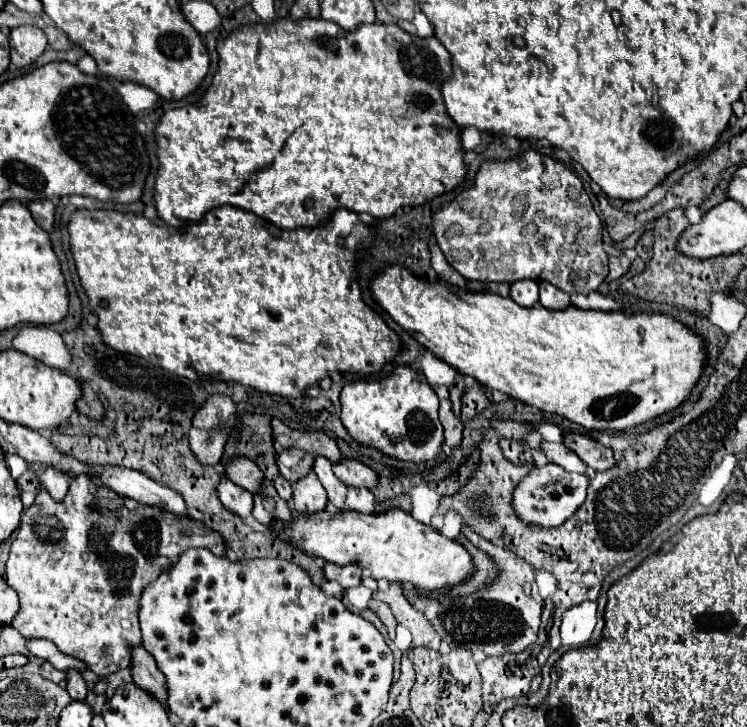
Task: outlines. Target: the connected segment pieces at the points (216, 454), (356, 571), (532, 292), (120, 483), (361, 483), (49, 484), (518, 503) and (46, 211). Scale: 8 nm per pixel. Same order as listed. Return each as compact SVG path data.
M190 428L190 448L196 460L200 460L200 464L204 466L216 466L226 444L224 436L226 436L224 430L204 432L198 428Z
M326 564L324 566L324 574L328 580L338 582L344 590L360 586L362 580L362 568L356 564L348 564L348 566L338 566L338 564Z
M518 280L510 286L510 296L516 304L532 308L538 302L538 282L534 280Z
M104 466L100 472L100 482L112 488L120 496L128 496L140 504L152 504L164 508L166 512L176 512L178 516L186 516L186 504L182 496L168 486L162 486L142 472L118 468L118 466Z
M342 458L342 462L334 466L334 474L336 474L338 480L342 480L350 488L368 488L368 490L372 490L378 484L378 476L372 468L364 466L362 462L348 460L348 458Z
M48 468L44 472L38 472L38 482L40 482L40 488L46 490L54 500L64 500L66 492L68 492L68 474L64 472L58 472L54 468Z
M546 464L542 468L532 468L520 484L512 492L512 508L528 526L542 526L542 528L554 528L564 524L576 508L584 502L588 488L588 476L582 474L568 474L564 468L556 464Z
M36 200L28 204L32 218L36 220L36 224L40 228L44 228L46 232L54 232L54 214L56 214L56 204L50 200Z

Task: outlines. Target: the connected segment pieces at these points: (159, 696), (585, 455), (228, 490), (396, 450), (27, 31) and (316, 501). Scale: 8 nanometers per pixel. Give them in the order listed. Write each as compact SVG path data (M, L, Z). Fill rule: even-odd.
M132 648L132 678L138 688L142 688L152 698L162 702L164 708L168 708L166 680L156 668L156 660L152 660L152 656L144 648Z
M564 434L564 444L568 448L572 448L580 460L584 460L592 470L600 470L604 472L606 468L612 468L614 466L614 456L612 456L612 450L598 444L596 440L584 436L584 434Z
M222 478L218 484L218 498L226 510L240 518L252 516L252 496L244 488L232 484L228 478Z
M398 366L392 376L384 380L346 384L340 402L342 424L358 444L414 464L436 460L442 454L444 428L438 420L438 396L426 378L410 366Z
M18 26L10 32L10 56L16 68L34 64L46 46L48 38L38 26Z
M310 472L306 478L298 480L294 486L294 512L310 516L314 512L326 510L326 490L318 482L316 474Z

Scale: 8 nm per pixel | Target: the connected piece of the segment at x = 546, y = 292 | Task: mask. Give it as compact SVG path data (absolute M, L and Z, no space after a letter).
M540 282L540 304L550 310L564 310L572 306L570 296L548 282Z

